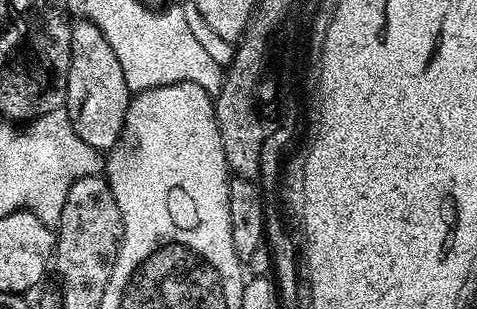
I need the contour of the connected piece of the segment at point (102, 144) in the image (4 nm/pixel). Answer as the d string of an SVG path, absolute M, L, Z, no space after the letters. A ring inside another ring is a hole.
M87 20L78 21L72 28L72 55L68 73L68 101L66 109L74 124L74 132L90 148L107 152L115 146L126 120L130 91L126 76L122 76L122 64L110 48L106 36Z

